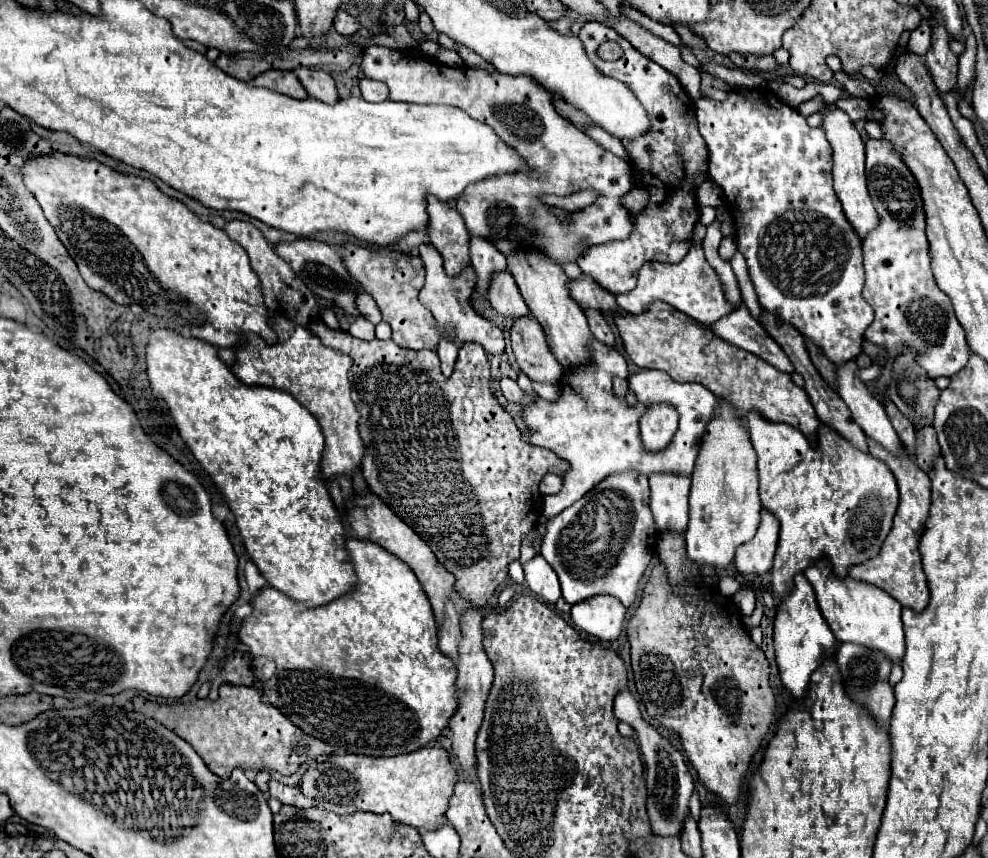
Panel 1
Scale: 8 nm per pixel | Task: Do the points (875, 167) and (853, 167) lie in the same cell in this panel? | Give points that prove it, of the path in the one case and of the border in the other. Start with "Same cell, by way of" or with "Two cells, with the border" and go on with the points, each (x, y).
Two cells, with the border (863, 240), (872, 229), (876, 228), (879, 221), (867, 188), (865, 143)

